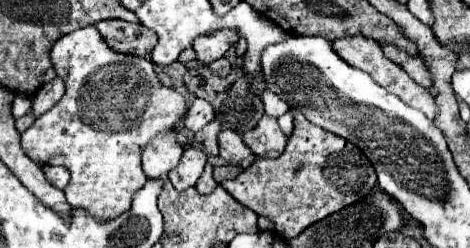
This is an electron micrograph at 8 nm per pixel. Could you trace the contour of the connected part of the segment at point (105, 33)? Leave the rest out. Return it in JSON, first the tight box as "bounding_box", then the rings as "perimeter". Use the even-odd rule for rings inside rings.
{"bounding_box":[95,19,157,57],"perimeter":[[[105,19],[99,21],[95,27],[105,39],[105,43],[117,53],[147,57],[157,45],[157,35],[141,23],[133,25],[121,19]]]}

